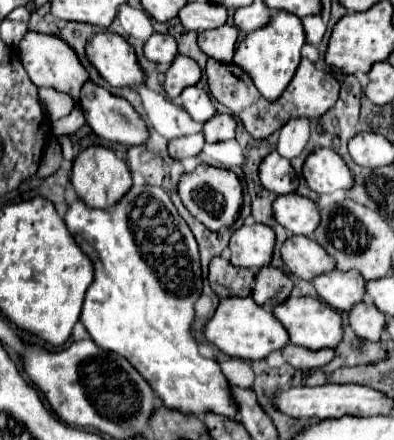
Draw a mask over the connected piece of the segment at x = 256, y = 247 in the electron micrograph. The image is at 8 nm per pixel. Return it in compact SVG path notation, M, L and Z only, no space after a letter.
M243 224L231 234L231 264L241 268L263 268L271 262L275 232L265 224Z

